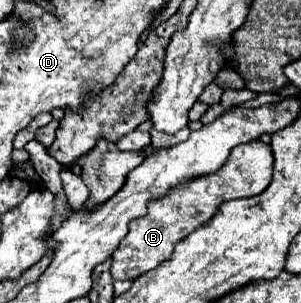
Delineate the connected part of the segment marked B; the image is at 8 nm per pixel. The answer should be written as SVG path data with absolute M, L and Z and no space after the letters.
M253 140L233 148L229 160L223 168L211 176L189 180L185 186L175 188L169 196L149 202L147 216L133 220L129 224L129 234L121 240L119 248L113 252L113 278L115 280L135 280L137 276L153 270L163 260L169 260L177 242L189 236L195 228L209 224L209 220L219 210L219 204L233 198L249 198L263 192L271 182L273 172L273 152L269 144Z

